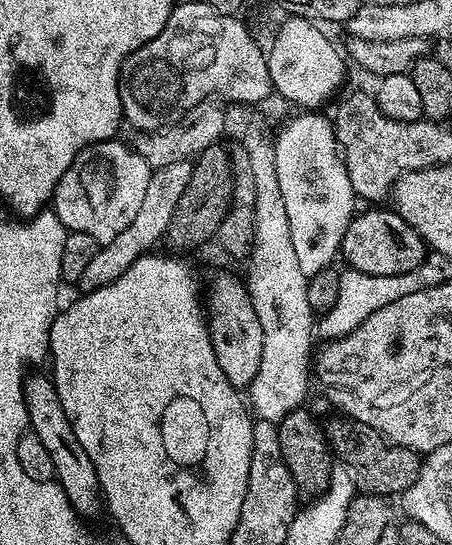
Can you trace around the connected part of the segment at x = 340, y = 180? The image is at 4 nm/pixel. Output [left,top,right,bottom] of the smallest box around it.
[274,110,357,276]

